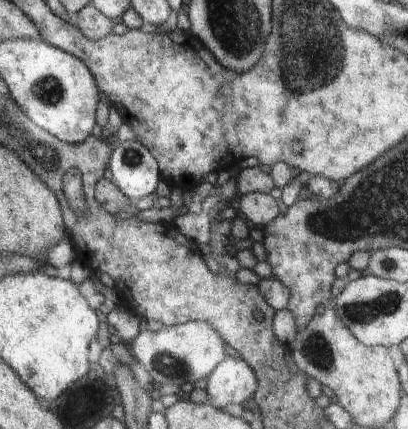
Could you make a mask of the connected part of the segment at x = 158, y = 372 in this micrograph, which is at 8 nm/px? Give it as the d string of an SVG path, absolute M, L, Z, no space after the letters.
M190 321L175 327L164 327L158 332L144 328L132 349L136 361L145 367L153 382L180 388L184 384L195 385L200 380L208 381L214 370L230 358L229 346L212 323Z

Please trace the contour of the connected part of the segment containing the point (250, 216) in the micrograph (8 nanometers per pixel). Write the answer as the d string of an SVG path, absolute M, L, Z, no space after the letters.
M253 192L241 195L240 215L251 222L252 227L266 226L274 220L280 213L275 198L261 192Z

